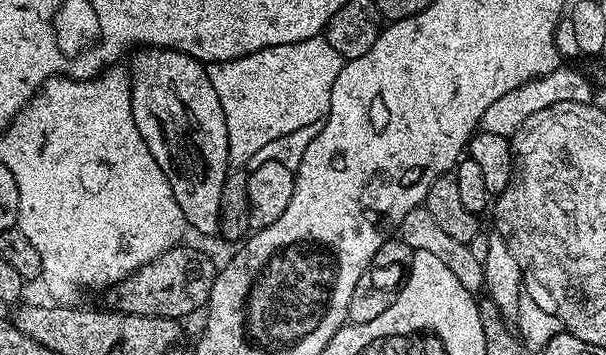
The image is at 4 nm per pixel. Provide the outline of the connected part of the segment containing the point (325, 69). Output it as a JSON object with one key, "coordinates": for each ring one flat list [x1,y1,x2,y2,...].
{"coordinates":[[321,35,308,38,304,42,292,42,288,46,272,46,256,50,256,54,209,65,206,73,212,82,212,90,216,90,216,98,220,98,220,106,224,110,224,122,228,126,229,163,234,166,249,165,255,159,253,156,257,152,264,151,281,136,290,136,301,128,313,129,319,122,325,121,332,102,332,86,343,63,342,56,336,54,336,50,332,50,332,46,326,41,325,35]]}

